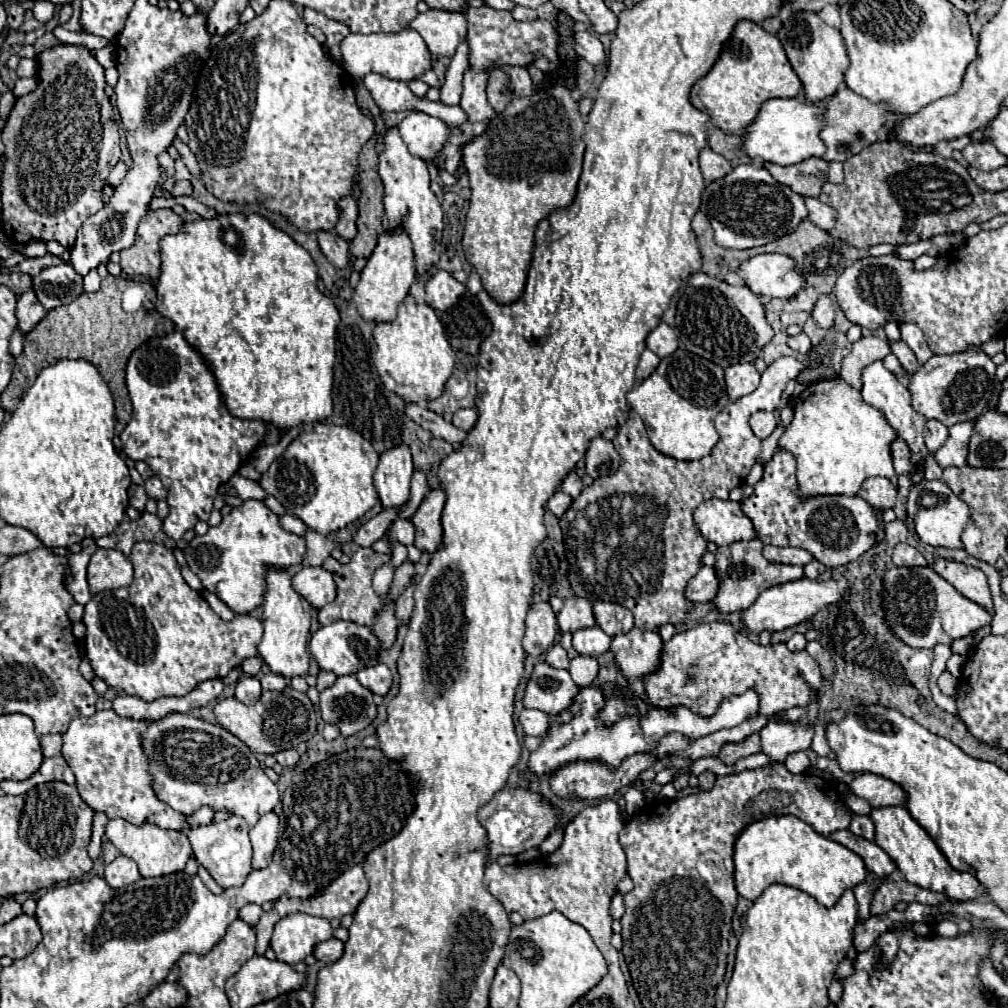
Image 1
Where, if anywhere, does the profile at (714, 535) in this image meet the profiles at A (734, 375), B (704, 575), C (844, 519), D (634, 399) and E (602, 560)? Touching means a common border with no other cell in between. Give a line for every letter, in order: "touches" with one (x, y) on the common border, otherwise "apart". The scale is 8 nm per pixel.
A: apart
B: apart
C: touches (749, 519)
D: apart
E: touches (696, 507)

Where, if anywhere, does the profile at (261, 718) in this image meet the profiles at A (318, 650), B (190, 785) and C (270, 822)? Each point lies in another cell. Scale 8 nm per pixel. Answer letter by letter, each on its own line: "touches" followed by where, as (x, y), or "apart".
A: apart
B: touches (237, 737)
C: apart

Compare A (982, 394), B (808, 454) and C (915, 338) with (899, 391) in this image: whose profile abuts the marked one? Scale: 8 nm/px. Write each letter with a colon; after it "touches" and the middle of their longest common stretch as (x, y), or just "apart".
A: touches (913, 405)
B: touches (881, 411)
C: apart

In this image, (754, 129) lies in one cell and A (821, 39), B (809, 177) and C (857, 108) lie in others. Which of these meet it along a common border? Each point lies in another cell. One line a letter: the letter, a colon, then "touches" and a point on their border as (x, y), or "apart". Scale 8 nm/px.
A: touches (811, 101)
B: touches (792, 164)
C: touches (820, 131)

